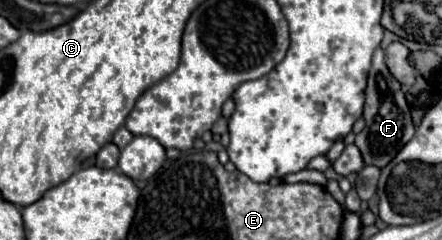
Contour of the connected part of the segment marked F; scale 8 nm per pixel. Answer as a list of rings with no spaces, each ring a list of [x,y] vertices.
[[[376,49],[372,57],[372,69],[370,69],[368,87],[366,87],[364,121],[366,121],[366,129],[362,129],[360,135],[356,135],[356,147],[362,153],[364,165],[374,165],[378,169],[386,167],[398,155],[398,151],[414,137],[414,131],[416,131],[410,117],[410,107],[400,89],[400,83],[392,77],[392,73],[384,65],[382,49]]]

